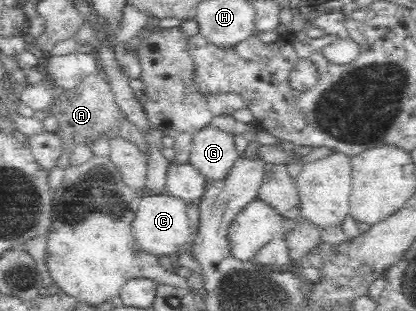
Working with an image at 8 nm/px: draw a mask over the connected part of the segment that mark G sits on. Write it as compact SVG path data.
M205 128L192 137L190 165L207 184L221 184L238 159L233 136L216 128Z

